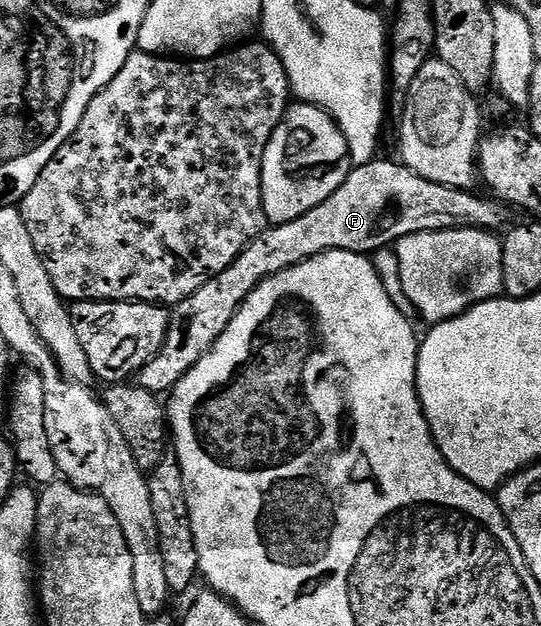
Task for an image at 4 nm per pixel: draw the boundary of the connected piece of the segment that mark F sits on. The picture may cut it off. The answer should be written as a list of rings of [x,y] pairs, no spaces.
[[[376,157],[369,165],[355,167],[347,175],[347,180],[332,195],[325,197],[321,205],[293,221],[276,223],[260,231],[258,237],[221,274],[208,279],[197,293],[170,308],[167,340],[163,348],[140,369],[137,386],[160,397],[174,391],[181,377],[185,377],[185,373],[189,373],[189,369],[193,369],[193,365],[209,353],[221,333],[229,329],[229,321],[233,321],[249,293],[253,293],[263,279],[304,263],[306,259],[326,251],[352,251],[367,255],[390,248],[401,237],[409,237],[413,233],[466,227],[495,233],[500,230],[498,227],[506,228],[508,208],[490,198],[482,199],[473,192],[434,183],[413,173],[402,162],[390,163],[383,157]]]

